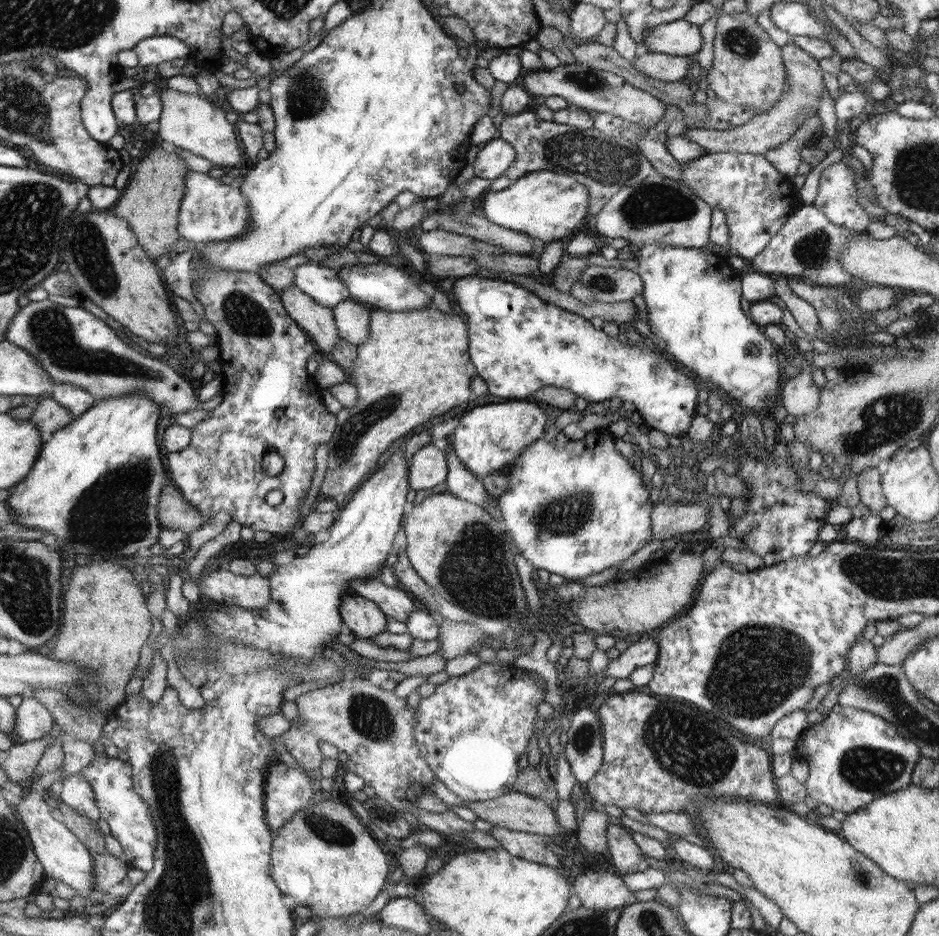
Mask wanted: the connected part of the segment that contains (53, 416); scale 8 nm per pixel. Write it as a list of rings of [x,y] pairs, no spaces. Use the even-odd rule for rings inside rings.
[[[52,397],[41,400],[30,418],[31,423],[39,429],[43,442],[50,440],[56,431],[67,427],[73,420],[71,411]]]

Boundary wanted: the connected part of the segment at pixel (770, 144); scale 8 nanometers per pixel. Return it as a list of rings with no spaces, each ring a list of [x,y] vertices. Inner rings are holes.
[[[794,44],[782,46],[783,64],[786,66],[787,82],[790,85],[787,95],[770,112],[766,114],[753,116],[747,123],[735,126],[726,130],[714,129],[689,129],[687,137],[691,141],[701,144],[707,152],[738,152],[748,154],[760,154],[778,148],[792,138],[792,135],[799,130],[797,115],[800,115],[804,109],[820,108],[820,99],[824,93],[825,84],[822,71],[818,67],[816,58],[812,58],[808,52]]]

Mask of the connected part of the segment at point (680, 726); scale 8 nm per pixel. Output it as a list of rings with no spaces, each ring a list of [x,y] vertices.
[[[634,690],[609,696],[597,709],[603,735],[603,766],[594,779],[583,785],[585,795],[599,806],[613,804],[620,808],[661,813],[683,812],[693,806],[692,801],[702,799],[746,799],[764,804],[770,802],[770,805],[778,802],[770,754],[752,742],[738,740],[728,728],[712,722],[708,713],[682,704]]]

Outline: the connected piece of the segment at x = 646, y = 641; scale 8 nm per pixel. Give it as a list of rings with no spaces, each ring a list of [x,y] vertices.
[[[642,638],[626,648],[618,659],[609,661],[608,666],[603,670],[606,678],[627,678],[627,676],[636,670],[652,664],[658,657],[658,642],[652,638]]]

